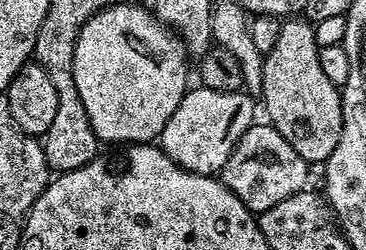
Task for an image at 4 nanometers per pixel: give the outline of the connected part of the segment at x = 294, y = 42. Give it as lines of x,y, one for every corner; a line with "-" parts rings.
294,16
289,20
283,21
279,28
279,39
276,40
275,46
271,51
268,51
262,59
262,92
260,102
266,105
266,114
269,125
276,128
276,132
280,132
280,136
284,136
284,140
288,140
288,144
292,144
292,148
296,148
296,152
300,152
300,156
308,164
325,163
326,159
332,156
332,152
336,148
336,144
340,144
342,139
342,95
339,87
332,84
332,80
328,80
328,76
324,76
324,68
320,68
320,56
318,55
319,39
314,39
315,27
309,21
303,20
301,17

